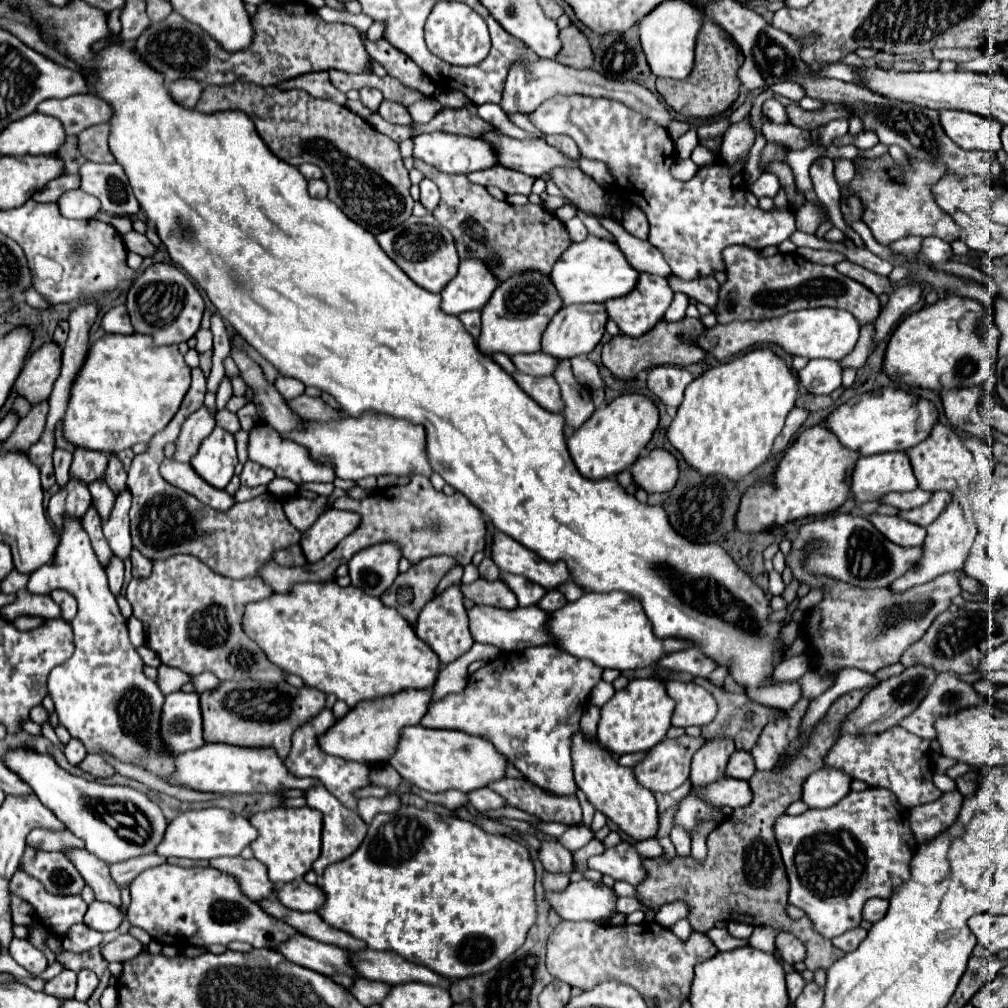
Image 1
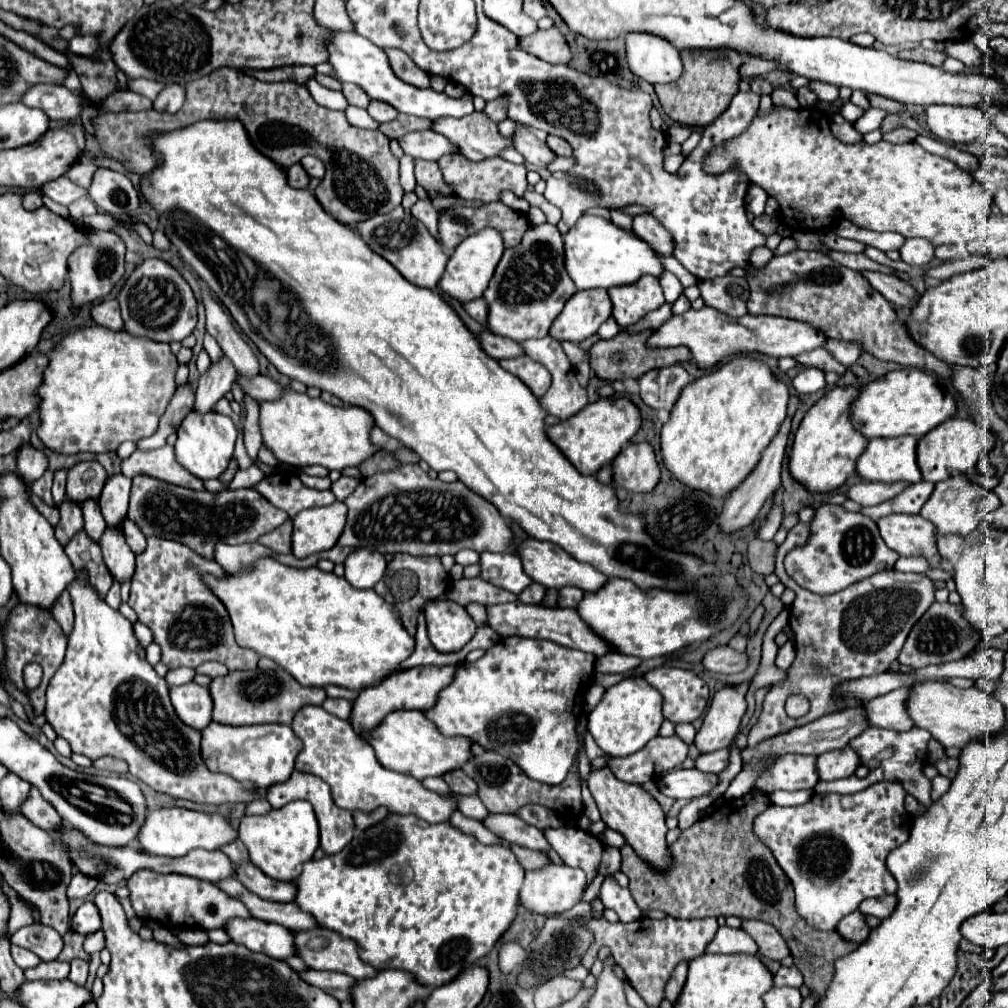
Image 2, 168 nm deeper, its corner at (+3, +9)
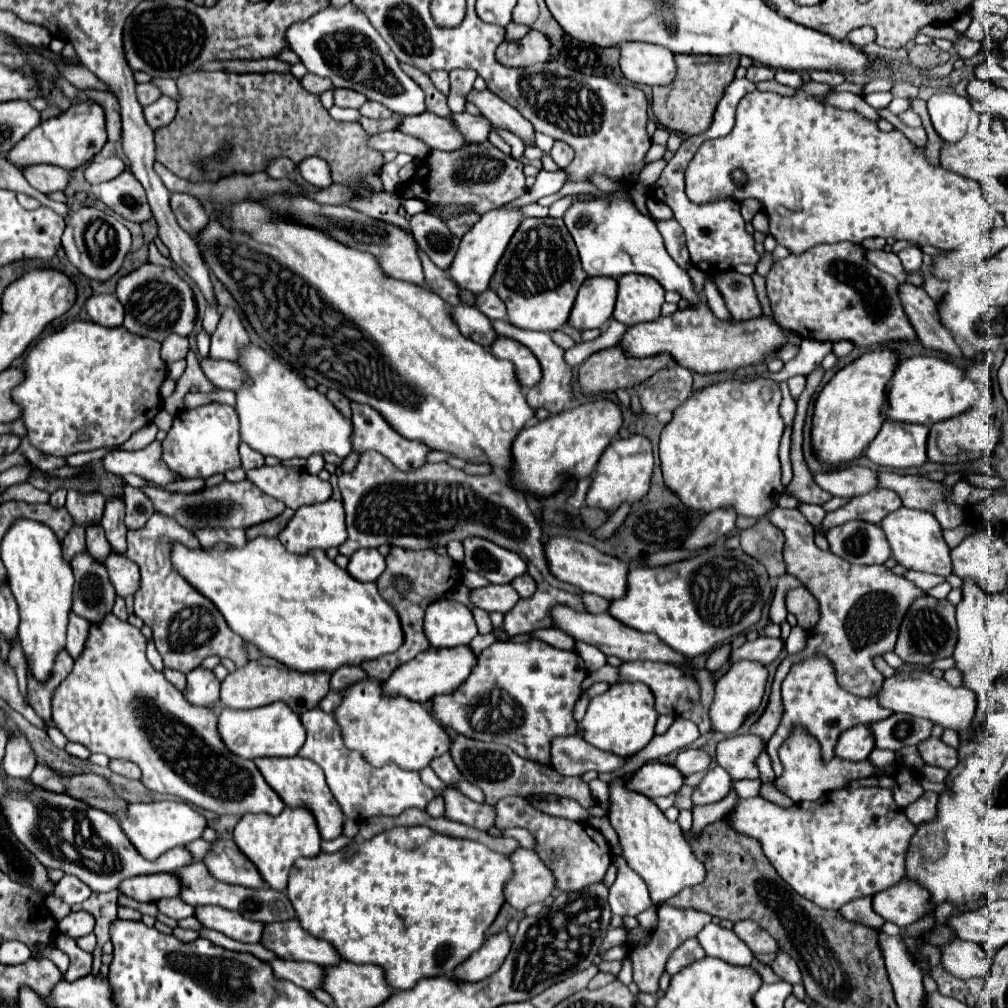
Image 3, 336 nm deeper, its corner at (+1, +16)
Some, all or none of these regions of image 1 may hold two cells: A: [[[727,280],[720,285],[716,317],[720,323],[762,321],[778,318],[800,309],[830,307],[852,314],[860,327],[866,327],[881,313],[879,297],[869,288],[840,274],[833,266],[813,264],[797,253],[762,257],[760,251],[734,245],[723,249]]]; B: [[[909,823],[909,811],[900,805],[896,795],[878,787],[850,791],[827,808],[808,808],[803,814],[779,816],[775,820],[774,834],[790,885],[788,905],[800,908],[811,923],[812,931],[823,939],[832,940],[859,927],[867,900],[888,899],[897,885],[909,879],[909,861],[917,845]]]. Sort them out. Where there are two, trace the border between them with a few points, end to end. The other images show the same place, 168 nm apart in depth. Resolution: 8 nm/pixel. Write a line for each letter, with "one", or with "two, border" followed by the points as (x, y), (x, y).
A: one
B: one

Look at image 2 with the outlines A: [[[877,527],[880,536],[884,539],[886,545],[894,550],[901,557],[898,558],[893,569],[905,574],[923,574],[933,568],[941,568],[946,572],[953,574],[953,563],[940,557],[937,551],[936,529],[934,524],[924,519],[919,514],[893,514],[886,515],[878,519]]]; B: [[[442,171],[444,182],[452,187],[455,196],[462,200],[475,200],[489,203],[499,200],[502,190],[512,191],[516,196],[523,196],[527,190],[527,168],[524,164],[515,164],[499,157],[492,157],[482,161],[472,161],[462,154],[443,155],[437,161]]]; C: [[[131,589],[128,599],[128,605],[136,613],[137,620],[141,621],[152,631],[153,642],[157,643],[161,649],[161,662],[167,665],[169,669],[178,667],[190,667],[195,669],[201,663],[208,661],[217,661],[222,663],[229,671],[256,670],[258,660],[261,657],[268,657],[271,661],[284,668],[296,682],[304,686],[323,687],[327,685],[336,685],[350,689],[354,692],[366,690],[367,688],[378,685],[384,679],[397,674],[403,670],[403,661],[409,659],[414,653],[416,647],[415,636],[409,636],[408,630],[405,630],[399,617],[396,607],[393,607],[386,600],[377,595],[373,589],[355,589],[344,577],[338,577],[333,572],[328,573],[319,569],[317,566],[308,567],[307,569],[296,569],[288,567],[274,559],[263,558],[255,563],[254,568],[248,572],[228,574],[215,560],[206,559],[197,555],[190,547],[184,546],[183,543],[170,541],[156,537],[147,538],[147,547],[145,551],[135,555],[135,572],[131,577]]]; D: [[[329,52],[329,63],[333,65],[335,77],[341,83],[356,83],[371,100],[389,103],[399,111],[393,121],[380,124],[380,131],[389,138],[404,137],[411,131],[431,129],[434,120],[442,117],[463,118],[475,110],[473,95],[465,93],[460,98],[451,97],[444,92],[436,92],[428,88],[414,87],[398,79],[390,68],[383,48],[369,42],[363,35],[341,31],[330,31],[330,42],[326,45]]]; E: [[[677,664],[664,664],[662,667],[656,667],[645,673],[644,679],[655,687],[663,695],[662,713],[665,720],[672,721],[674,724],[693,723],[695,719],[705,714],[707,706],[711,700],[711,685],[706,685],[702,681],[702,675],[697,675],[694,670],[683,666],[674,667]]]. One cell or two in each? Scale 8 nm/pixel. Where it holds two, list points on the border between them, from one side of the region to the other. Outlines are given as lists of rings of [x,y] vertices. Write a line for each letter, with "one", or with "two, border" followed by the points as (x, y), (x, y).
A: two, border (901, 556), (923, 555), (932, 568)
B: one
C: two, border (229, 575), (216, 577), (207, 574), (203, 581), (225, 607), (234, 639), (261, 656)
D: two, border (399, 114), (404, 113), (429, 118), (433, 121)
E: one

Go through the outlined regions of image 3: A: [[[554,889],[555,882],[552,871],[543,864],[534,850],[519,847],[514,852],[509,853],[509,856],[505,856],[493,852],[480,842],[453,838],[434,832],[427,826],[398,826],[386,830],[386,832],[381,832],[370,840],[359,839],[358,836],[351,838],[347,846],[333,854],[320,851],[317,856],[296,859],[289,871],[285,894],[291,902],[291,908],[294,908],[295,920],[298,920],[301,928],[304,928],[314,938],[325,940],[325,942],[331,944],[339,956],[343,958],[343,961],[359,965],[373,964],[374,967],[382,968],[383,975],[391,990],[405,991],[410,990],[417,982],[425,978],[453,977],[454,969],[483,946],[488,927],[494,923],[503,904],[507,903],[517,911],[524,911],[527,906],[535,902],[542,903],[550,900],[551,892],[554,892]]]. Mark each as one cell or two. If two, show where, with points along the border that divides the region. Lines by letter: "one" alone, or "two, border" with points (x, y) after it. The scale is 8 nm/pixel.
A: two, border (507, 856), (511, 864), (511, 876), (503, 884), (502, 891), (505, 902)

